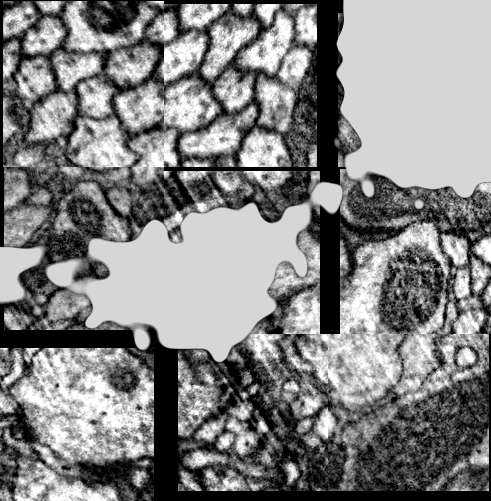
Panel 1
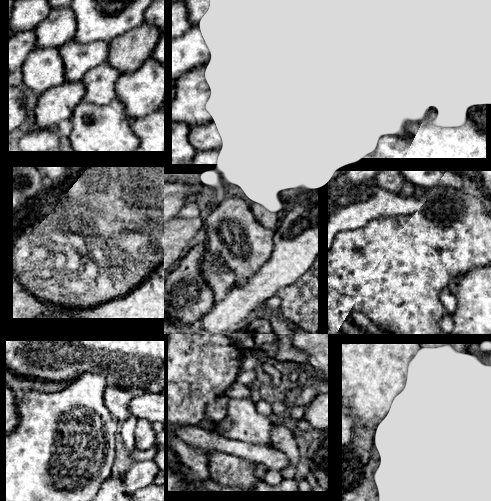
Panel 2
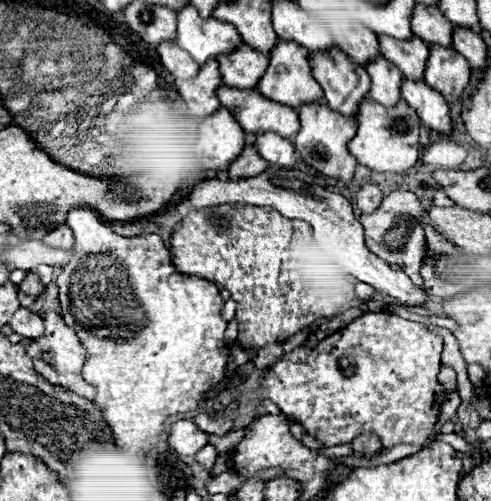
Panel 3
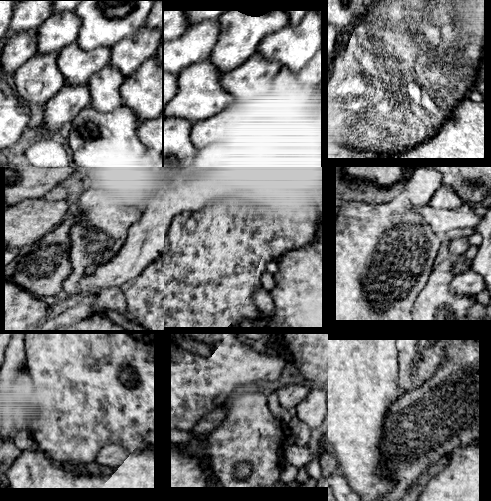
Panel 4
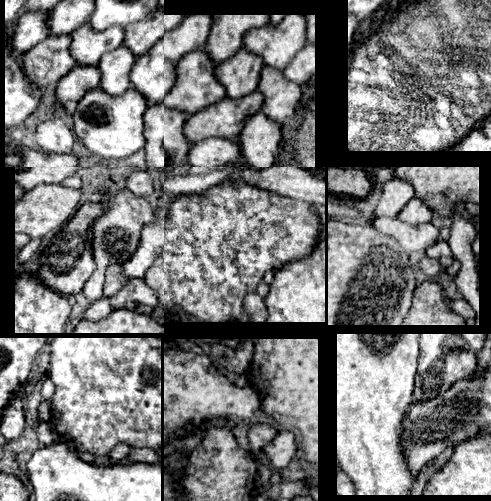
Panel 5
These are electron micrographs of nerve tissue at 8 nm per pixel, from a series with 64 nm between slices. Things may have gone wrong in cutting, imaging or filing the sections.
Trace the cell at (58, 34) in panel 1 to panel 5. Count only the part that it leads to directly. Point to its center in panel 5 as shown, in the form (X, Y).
(74, 11)

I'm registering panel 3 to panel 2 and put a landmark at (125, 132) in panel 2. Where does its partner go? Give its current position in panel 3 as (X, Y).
(364, 140)

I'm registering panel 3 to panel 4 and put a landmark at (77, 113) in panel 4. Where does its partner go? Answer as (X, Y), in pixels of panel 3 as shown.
(411, 104)

